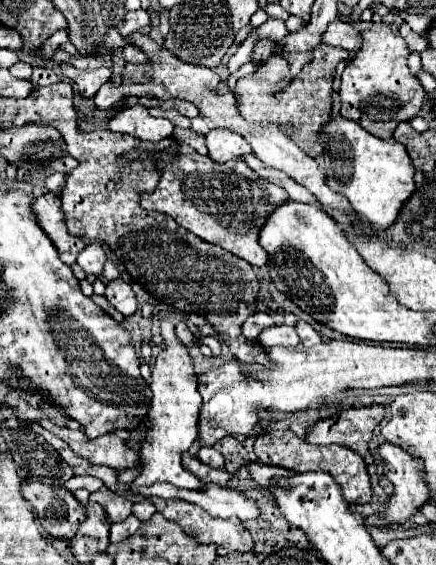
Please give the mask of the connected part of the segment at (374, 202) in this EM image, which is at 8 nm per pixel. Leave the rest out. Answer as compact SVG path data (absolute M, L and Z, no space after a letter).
M340 114L322 126L318 142L324 150L330 188L344 194L360 218L366 218L376 226L390 226L396 220L400 206L414 192L414 166L406 148L394 140L382 140L368 134L362 126Z

